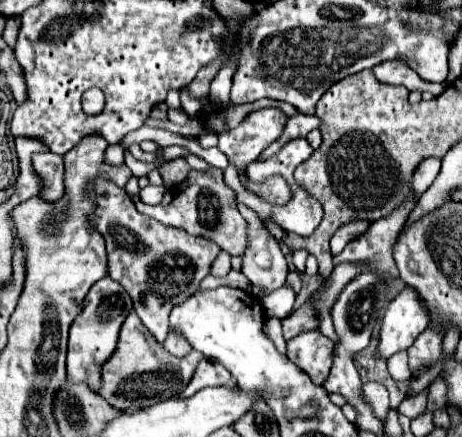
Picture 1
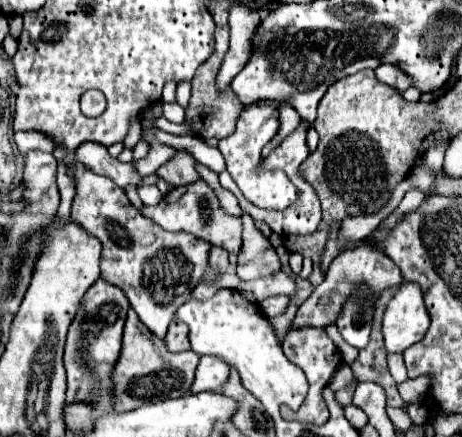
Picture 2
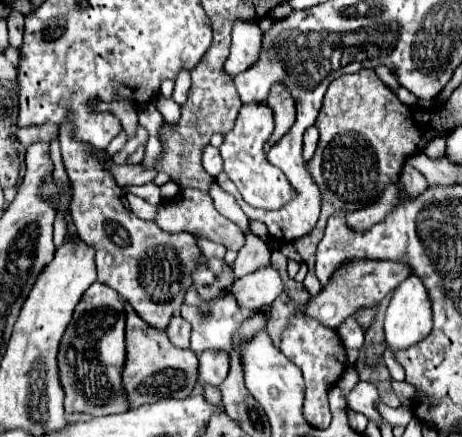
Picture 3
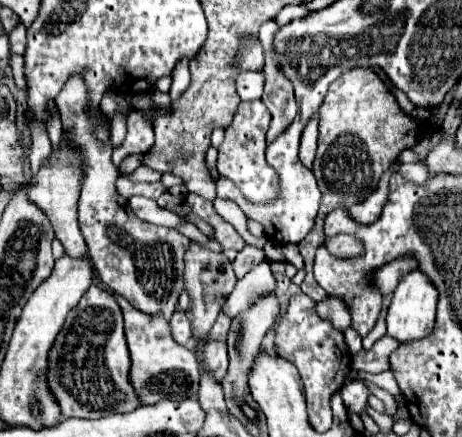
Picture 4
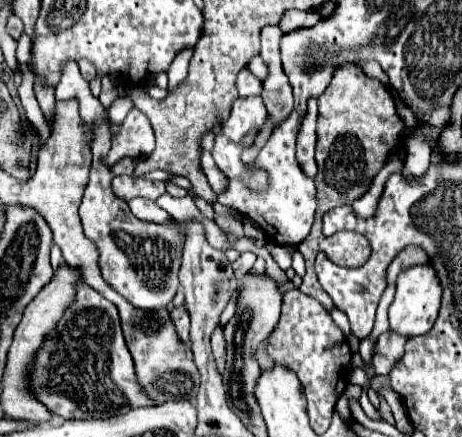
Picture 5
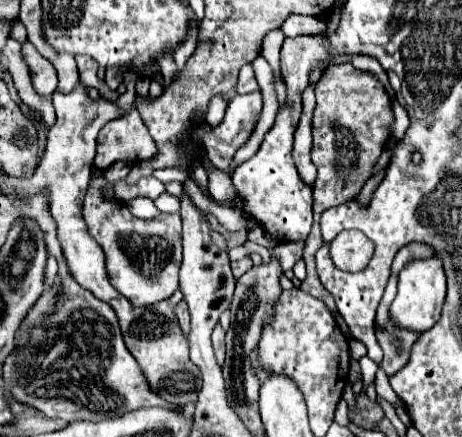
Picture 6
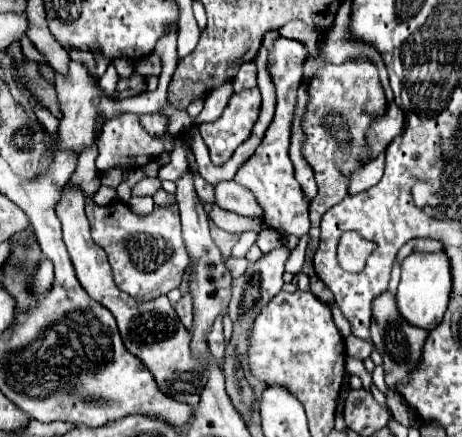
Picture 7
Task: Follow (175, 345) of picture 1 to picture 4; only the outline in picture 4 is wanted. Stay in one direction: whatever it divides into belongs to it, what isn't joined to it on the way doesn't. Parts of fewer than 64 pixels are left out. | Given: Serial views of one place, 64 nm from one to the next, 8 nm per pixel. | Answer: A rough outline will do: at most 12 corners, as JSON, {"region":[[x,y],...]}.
{"region":[[176,310],[170,318],[172,336],[186,346],[192,338],[188,314]]}

